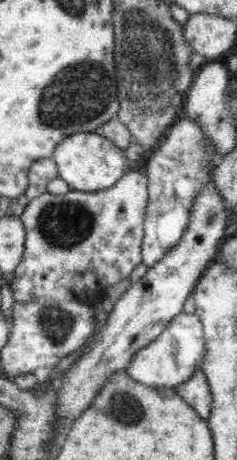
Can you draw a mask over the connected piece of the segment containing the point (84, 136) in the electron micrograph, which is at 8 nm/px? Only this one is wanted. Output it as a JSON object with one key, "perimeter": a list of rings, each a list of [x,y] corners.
{"perimeter":[[[76,132],[61,140],[54,150],[52,160],[61,178],[71,191],[96,192],[112,188],[128,171],[124,152],[98,132]]]}

